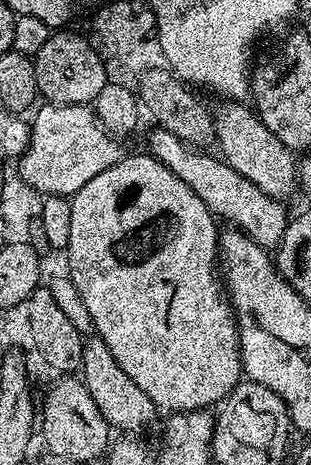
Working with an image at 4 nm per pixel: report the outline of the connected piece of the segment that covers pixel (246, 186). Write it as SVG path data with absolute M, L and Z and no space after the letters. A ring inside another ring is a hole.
M156 125L152 129L146 146L148 155L158 159L168 170L182 179L206 203L213 216L222 221L228 220L231 226L240 229L264 249L272 251L279 248L281 237L285 234L290 220L290 212L288 213L283 206L285 204L279 198L267 195L260 187L250 182L250 179L239 175L223 158L216 155L212 157L204 154L207 152L190 148L165 128Z

